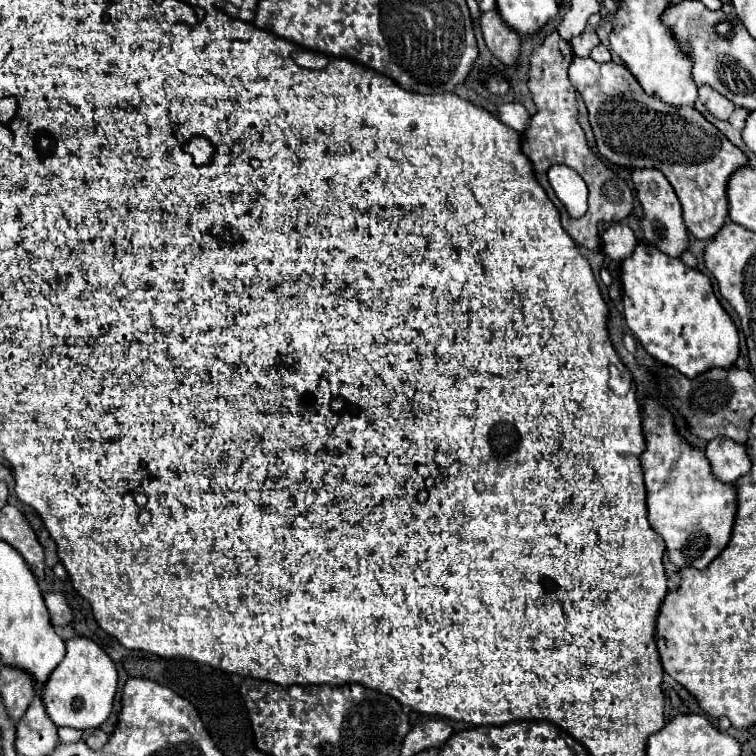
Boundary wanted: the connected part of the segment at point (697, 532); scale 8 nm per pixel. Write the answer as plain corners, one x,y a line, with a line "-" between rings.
645,400
643,430
647,450
641,456
647,488
649,524
665,540
667,556
677,566
705,568
729,544
737,512
735,486
719,482
709,468
703,452
679,438
671,414
657,402

